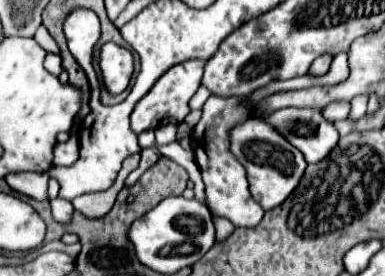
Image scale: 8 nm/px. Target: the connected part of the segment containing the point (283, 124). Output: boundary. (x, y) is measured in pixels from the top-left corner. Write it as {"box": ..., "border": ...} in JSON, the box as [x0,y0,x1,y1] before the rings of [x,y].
{"box":[265,108,339,164],"border":[[[283,108],[271,114],[271,118],[265,118],[265,122],[279,128],[279,132],[303,152],[309,164],[327,158],[327,154],[339,144],[337,128],[327,122],[319,110]]]}

